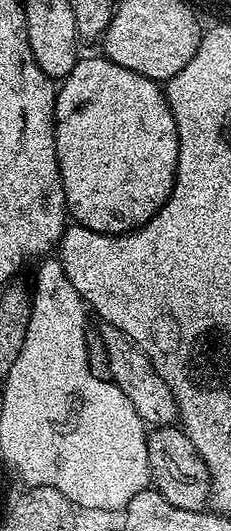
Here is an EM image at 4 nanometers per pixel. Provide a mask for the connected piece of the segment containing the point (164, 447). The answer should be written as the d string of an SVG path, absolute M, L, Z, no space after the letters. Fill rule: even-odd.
M177 425L155 427L148 432L148 437L147 461L152 486L163 498L171 501L175 509L206 510L210 493L209 470L184 431Z

